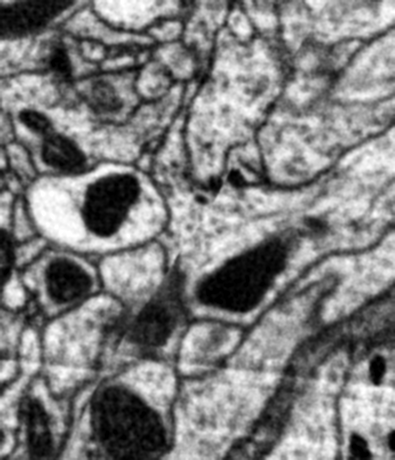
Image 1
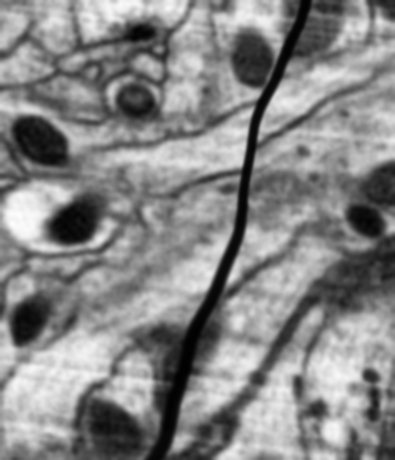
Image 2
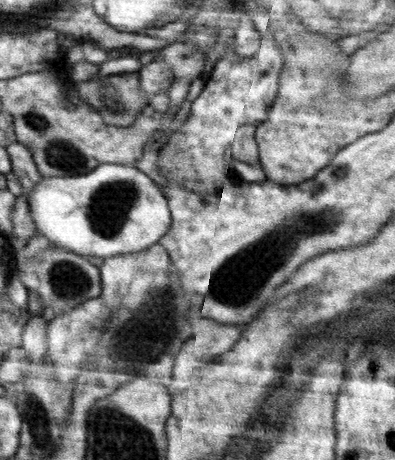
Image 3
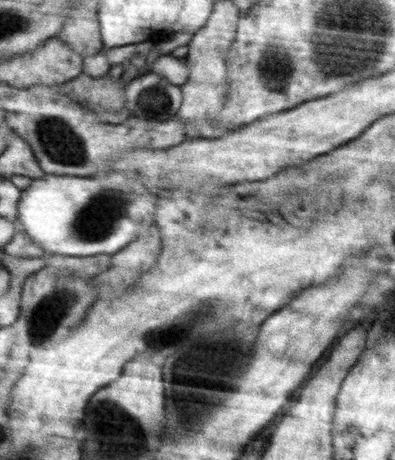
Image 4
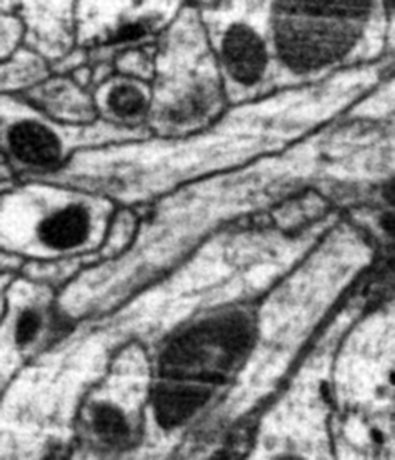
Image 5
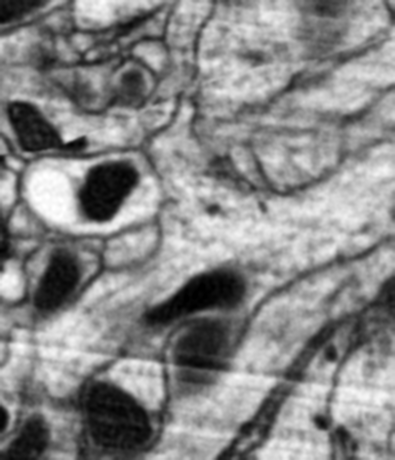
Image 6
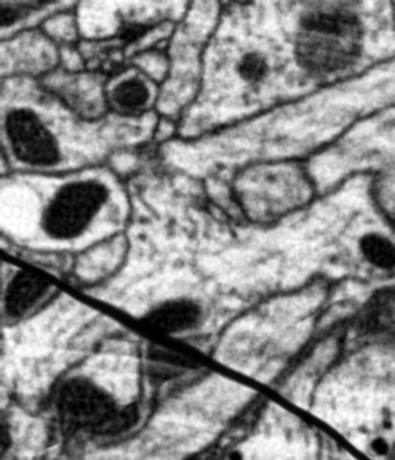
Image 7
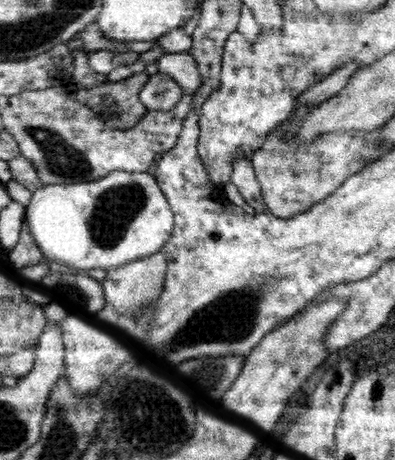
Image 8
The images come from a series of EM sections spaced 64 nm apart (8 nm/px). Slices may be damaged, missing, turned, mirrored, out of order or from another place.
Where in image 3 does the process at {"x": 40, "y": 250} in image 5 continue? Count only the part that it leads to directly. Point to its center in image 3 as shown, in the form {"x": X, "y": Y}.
{"x": 116, "y": 210}

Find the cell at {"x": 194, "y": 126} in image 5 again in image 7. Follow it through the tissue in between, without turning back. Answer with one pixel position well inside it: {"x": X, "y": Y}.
{"x": 191, "y": 36}

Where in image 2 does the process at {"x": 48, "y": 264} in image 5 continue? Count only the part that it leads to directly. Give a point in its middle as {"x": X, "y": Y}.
{"x": 66, "y": 267}

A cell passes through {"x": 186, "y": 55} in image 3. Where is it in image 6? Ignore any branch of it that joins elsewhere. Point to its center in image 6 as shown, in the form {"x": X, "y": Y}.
{"x": 153, "y": 53}

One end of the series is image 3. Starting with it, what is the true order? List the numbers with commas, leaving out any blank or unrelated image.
3, 1, 8, 6, 7, 4, 2, 5

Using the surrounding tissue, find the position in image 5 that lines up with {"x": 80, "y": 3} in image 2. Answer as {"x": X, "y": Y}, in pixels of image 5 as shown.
{"x": 73, "y": 6}

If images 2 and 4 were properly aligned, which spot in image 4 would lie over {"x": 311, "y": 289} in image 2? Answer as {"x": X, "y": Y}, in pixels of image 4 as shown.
{"x": 355, "y": 311}

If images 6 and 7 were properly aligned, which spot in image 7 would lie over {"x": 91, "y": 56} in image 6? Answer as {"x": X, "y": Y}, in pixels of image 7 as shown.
{"x": 94, "y": 63}

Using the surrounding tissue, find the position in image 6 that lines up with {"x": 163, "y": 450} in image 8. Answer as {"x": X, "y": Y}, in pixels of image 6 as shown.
{"x": 128, "y": 457}

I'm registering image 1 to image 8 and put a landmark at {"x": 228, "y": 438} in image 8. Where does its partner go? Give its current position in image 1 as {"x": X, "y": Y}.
{"x": 208, "y": 441}

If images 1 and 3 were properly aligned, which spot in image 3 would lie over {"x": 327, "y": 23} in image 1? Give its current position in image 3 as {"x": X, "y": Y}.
{"x": 324, "y": 21}

